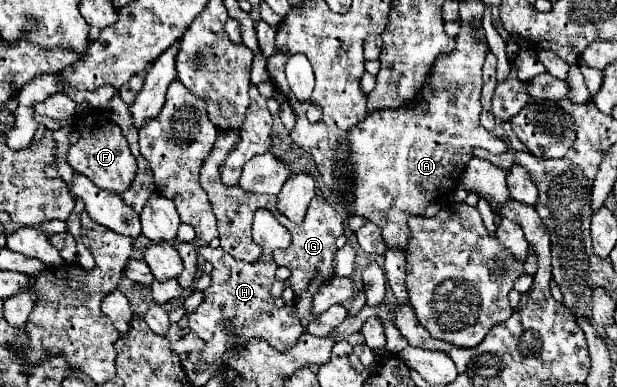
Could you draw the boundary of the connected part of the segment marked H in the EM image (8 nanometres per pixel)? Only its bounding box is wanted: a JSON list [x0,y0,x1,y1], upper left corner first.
[188,245,304,371]

